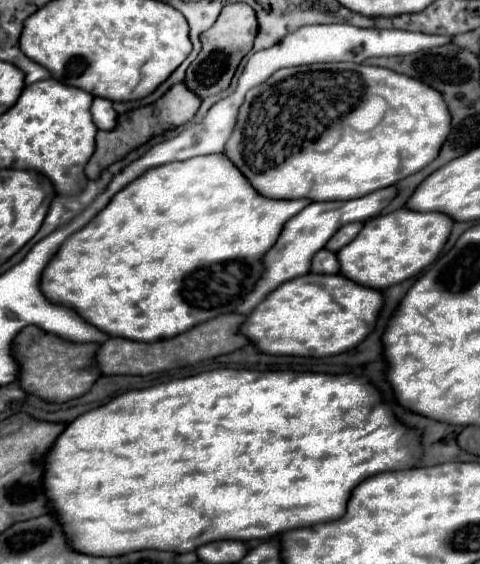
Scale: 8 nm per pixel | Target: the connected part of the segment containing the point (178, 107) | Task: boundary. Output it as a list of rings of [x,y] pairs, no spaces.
[[[178,82],[162,98],[158,98],[154,104],[142,106],[142,108],[136,108],[136,110],[130,110],[130,112],[122,114],[118,118],[118,124],[116,124],[114,130],[110,130],[110,132],[100,130],[96,134],[96,150],[94,150],[92,158],[86,164],[86,176],[90,180],[94,180],[102,172],[102,168],[110,166],[114,160],[120,160],[124,154],[128,154],[130,150],[144,144],[150,136],[186,124],[196,114],[196,110],[200,108],[200,102],[202,100],[196,98],[196,94],[192,94],[192,90],[188,90],[184,82]]]

